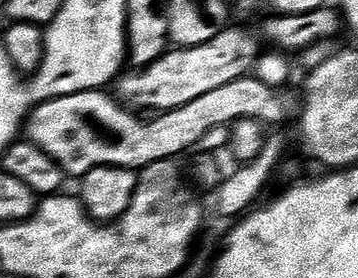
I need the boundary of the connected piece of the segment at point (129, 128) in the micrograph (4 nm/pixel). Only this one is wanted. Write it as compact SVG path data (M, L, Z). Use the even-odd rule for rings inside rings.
M255 77L230 81L230 85L213 89L190 101L190 105L182 105L155 117L141 117L135 110L119 103L107 90L101 89L70 93L38 104L26 120L26 139L50 156L65 176L82 177L95 167L143 169L154 161L175 160L180 157L176 155L186 154L191 147L199 148L202 137L212 129L228 127L240 119L254 119L270 125L284 123L287 119L295 120L297 115L297 96L295 99L288 89L266 85L266 81Z

